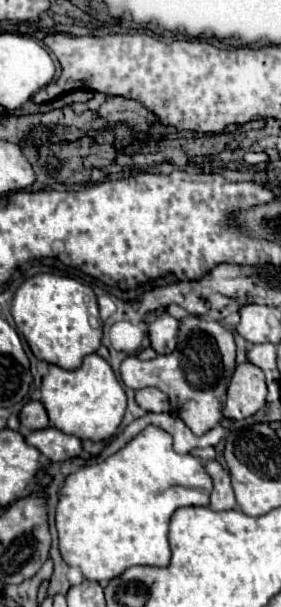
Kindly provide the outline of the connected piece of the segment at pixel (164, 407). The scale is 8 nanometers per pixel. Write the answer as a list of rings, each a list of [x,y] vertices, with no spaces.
[[[143,388],[135,392],[135,402],[145,412],[169,412],[169,400],[167,394],[163,394],[159,388]]]

